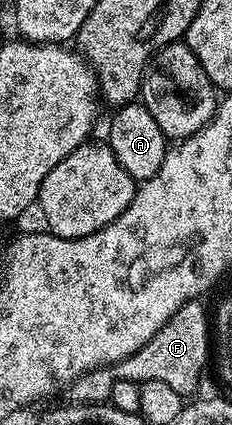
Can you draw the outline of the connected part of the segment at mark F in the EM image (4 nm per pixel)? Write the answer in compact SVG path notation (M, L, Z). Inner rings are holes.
M201 300L189 301L140 351L136 351L128 359L118 362L113 368L94 369L91 373L85 373L80 379L76 379L68 390L69 400L80 405L100 405L110 400L110 388L118 379L149 379L155 377L160 383L168 383L172 391L189 395L198 385L202 377L202 368L206 365L206 356L210 353L210 327L211 318L208 309L202 306Z

